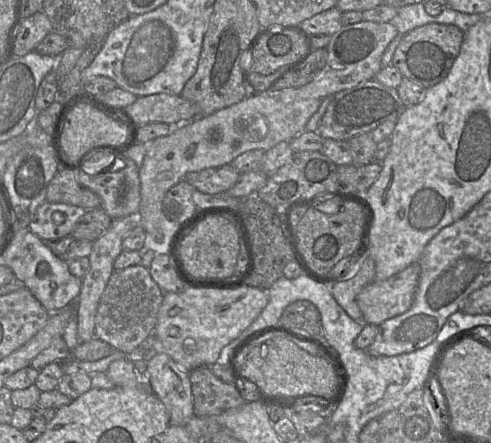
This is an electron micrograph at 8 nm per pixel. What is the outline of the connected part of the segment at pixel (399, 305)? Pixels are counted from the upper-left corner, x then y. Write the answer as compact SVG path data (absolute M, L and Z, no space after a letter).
M417 262L388 279L366 285L356 297L365 322L380 325L408 311L414 302L419 277Z

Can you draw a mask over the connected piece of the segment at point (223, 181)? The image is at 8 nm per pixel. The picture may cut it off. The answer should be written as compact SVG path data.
M227 164L221 167L208 168L188 173L185 177L196 190L205 194L227 192L239 179L240 173Z

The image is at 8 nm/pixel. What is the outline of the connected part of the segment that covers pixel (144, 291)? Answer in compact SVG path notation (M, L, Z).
M143 265L114 270L103 291L95 316L95 337L128 354L155 329L164 292Z

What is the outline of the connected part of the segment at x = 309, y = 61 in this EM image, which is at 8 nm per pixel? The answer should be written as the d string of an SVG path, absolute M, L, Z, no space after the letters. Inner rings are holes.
M326 48L312 50L307 57L291 66L271 87L271 91L303 86L324 68L328 58Z

